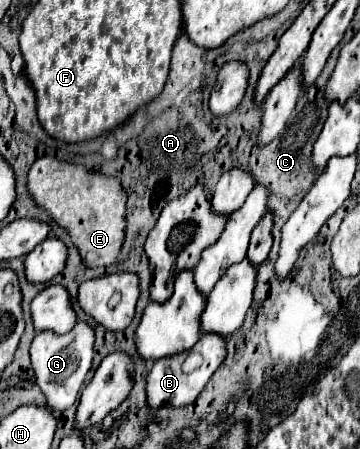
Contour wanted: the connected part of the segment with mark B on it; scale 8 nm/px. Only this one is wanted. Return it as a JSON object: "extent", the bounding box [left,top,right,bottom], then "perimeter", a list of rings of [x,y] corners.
{"extent":[147,332,227,408],"perimeter":[[[209,332],[209,334],[203,334],[193,348],[183,350],[181,354],[175,354],[169,358],[155,360],[147,376],[149,404],[153,408],[161,408],[161,406],[185,406],[193,402],[199,396],[199,392],[205,388],[205,384],[209,382],[211,374],[221,366],[225,358],[225,346],[227,346],[225,338]]]}

